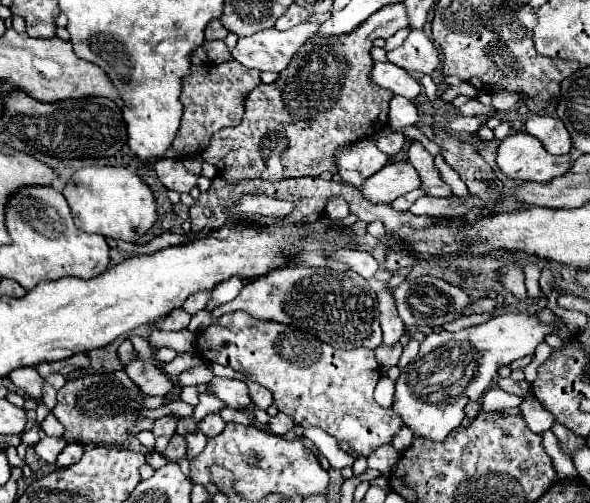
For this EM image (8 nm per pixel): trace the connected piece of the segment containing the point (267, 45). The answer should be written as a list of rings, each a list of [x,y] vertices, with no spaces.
[[[306,22],[292,30],[280,32],[276,28],[256,32],[248,38],[240,38],[236,48],[232,50],[232,58],[238,60],[246,68],[282,72],[294,52],[318,32],[318,22]]]

